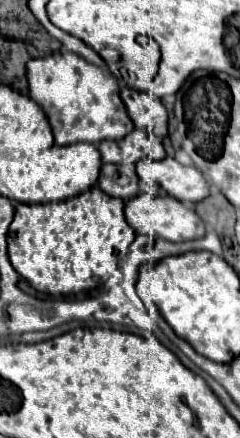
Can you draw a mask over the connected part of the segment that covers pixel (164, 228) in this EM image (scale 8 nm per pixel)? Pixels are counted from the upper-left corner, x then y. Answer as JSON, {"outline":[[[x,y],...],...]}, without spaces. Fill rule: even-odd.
{"outline":[[[139,192],[137,198],[131,198],[125,202],[125,216],[127,216],[129,226],[135,232],[147,234],[147,236],[159,236],[159,238],[165,238],[171,242],[195,240],[205,234],[205,224],[201,222],[201,218],[193,210],[193,206],[187,206],[173,196],[153,196],[153,194]]]}

